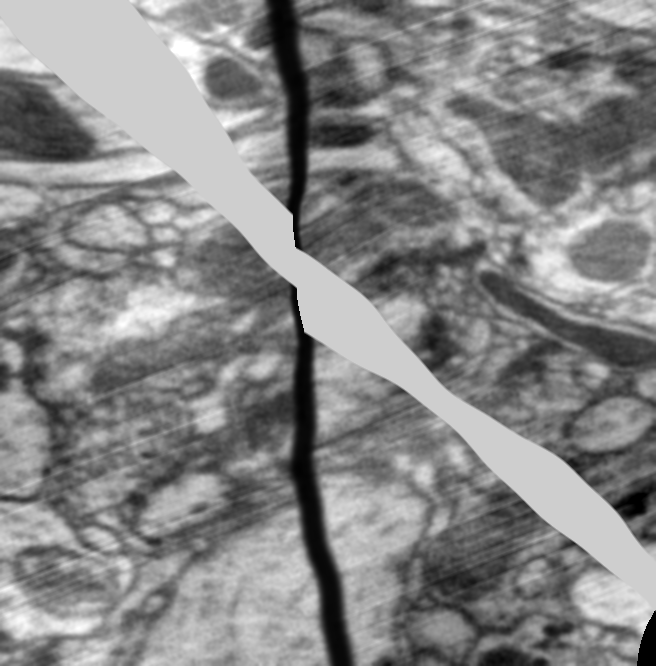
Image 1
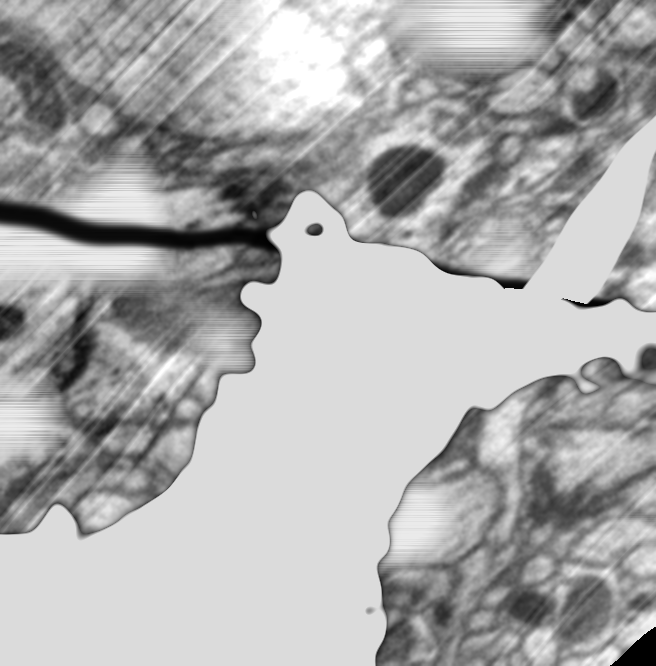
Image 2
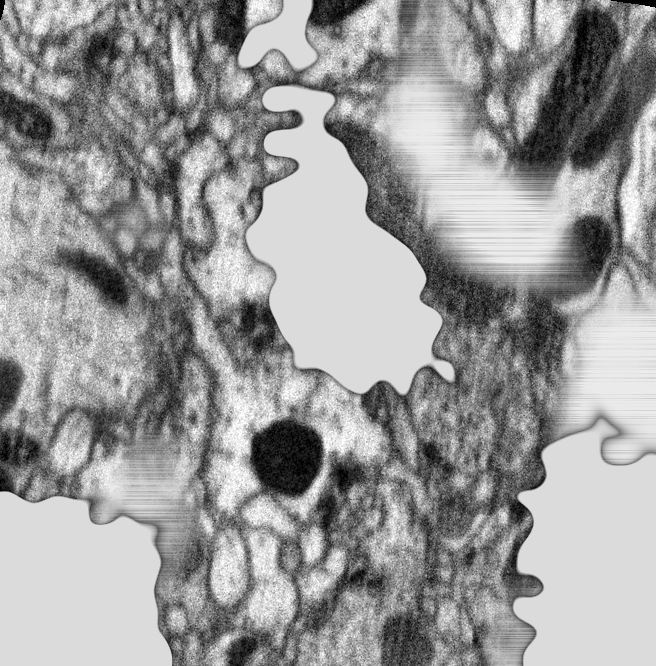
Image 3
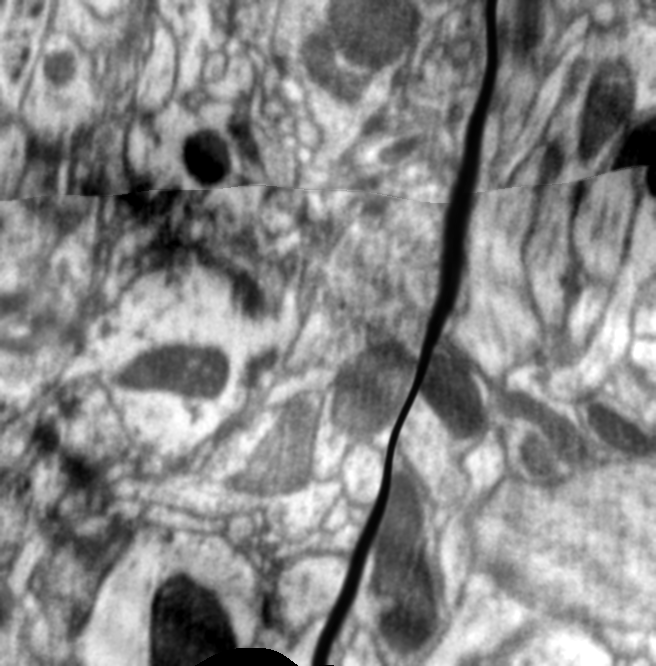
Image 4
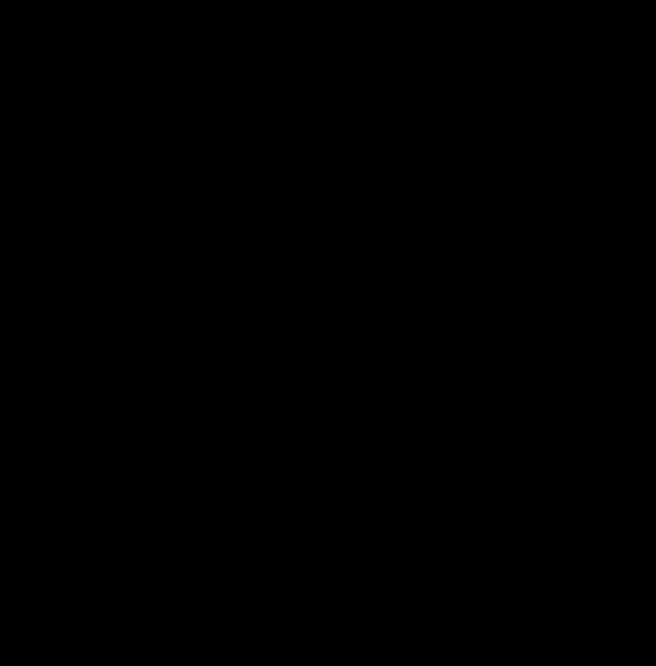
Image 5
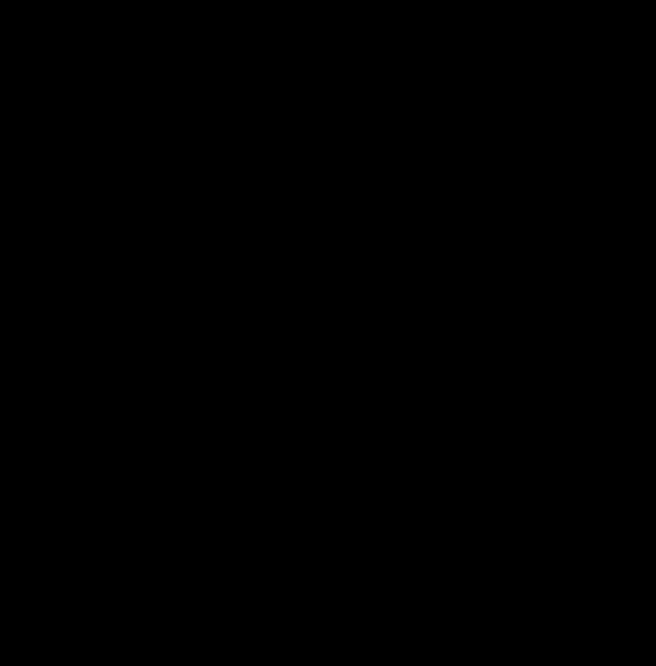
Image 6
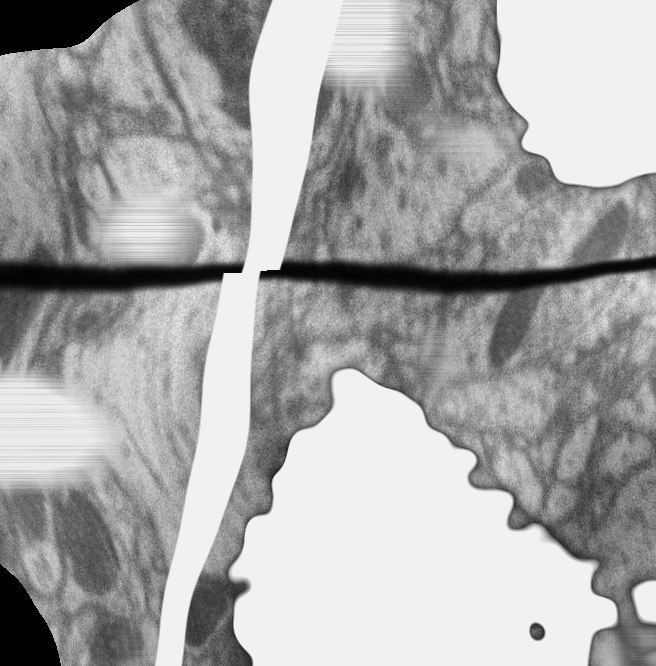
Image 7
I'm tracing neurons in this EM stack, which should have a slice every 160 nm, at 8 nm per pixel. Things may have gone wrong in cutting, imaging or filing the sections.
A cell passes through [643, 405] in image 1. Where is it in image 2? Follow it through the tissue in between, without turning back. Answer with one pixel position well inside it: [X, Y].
[526, 90]

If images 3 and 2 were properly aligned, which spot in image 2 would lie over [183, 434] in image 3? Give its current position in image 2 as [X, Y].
[344, 98]

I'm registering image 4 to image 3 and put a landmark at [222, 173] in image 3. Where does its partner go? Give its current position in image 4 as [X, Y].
[122, 419]

